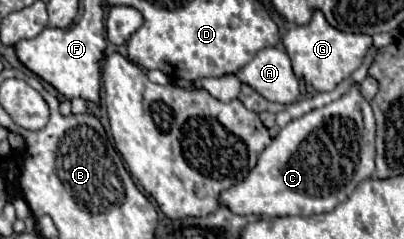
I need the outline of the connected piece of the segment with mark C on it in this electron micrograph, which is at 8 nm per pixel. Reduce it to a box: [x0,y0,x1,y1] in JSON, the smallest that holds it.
[217,83,375,217]

